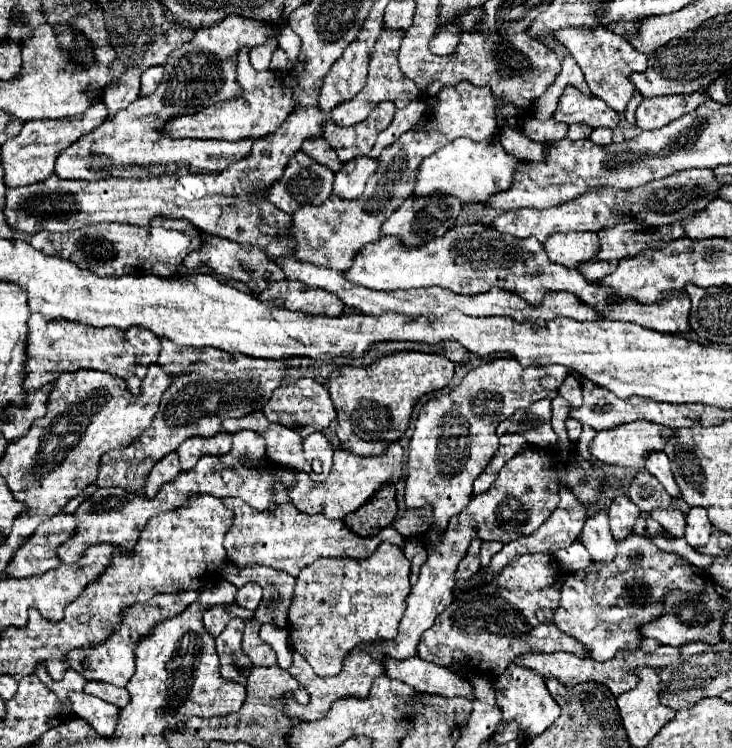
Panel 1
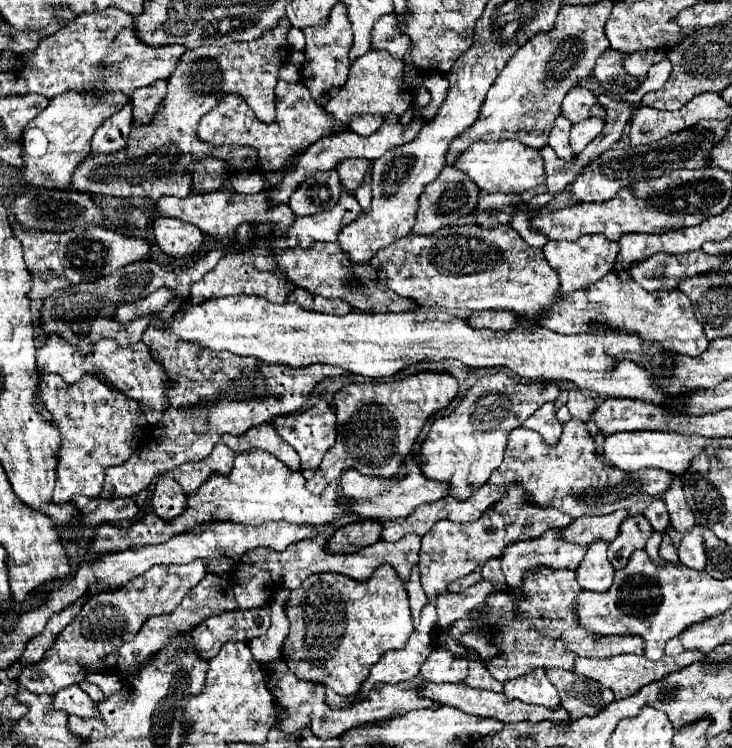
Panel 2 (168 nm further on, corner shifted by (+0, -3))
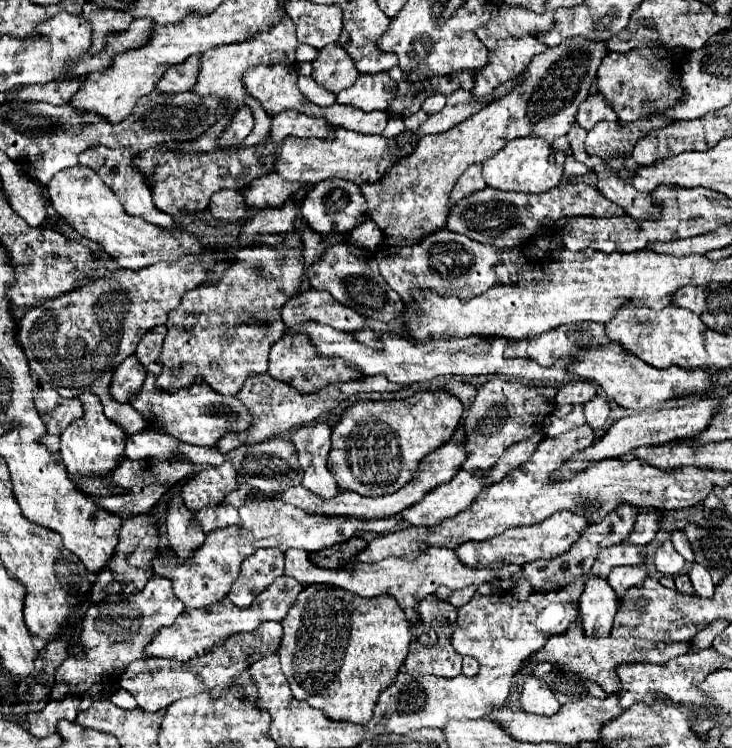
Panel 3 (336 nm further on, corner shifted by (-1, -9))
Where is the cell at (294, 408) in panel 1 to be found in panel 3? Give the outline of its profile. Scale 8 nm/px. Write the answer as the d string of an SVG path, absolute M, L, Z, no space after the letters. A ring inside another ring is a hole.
M317 423L313 427L299 427L291 435L291 441L299 453L299 463L305 471L303 487L323 499L335 497L335 493L339 493L339 487L327 469L331 429L325 423Z

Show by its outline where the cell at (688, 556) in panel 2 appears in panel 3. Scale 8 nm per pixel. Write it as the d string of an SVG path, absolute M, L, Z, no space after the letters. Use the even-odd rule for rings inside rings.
M695 563L691 567L689 577L691 577L691 583L693 583L693 587L695 587L695 591L697 591L699 597L713 597L715 595L715 585L713 585L711 575L707 573L707 569L703 569L701 565Z

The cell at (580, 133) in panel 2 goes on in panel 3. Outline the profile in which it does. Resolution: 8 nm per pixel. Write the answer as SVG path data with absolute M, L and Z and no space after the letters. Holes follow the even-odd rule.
M651 115L649 119L623 123L623 121L601 121L589 133L585 141L585 149L589 155L597 155L603 159L617 159L633 151L635 143L643 139L649 131L667 127L677 119Z

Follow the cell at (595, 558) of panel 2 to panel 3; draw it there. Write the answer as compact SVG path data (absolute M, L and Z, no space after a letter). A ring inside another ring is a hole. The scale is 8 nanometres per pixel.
M589 579L581 595L583 633L587 637L609 637L613 617L617 613L617 599L605 579Z

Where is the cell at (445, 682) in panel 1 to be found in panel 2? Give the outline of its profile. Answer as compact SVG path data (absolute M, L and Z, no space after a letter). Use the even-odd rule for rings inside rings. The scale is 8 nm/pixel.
M422 681L422 691L424 697L436 701L436 703L446 703L446 705L452 705L464 713L470 713L470 715L480 715L480 717L490 717L490 719L498 719L502 723L516 723L516 721L554 721L554 723L568 723L568 713L564 707L558 707L558 709L546 709L546 707L540 707L540 705L526 705L522 701L514 701L514 699L506 699L504 693L494 693L494 691L486 691L486 689L474 689L466 683L432 683L432 681Z

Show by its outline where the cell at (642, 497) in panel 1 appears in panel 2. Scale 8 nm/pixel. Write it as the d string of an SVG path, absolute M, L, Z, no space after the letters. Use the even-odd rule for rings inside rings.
M652 499L650 505L644 509L644 517L650 521L650 525L656 531L664 531L670 523L670 517L668 517L668 511L662 499Z

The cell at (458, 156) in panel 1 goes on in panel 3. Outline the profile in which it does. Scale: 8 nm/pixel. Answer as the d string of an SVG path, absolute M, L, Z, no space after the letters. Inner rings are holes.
M521 137L509 141L505 149L495 153L491 159L483 163L483 179L489 187L501 191L523 191L523 193L545 193L557 187L563 179L563 167L551 161L553 147L547 141L539 141L533 137Z

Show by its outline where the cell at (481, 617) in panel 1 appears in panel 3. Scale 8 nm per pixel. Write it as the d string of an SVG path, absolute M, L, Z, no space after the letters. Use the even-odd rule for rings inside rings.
M577 619L569 633L555 635L547 639L547 645L531 657L531 661L549 661L553 665L563 667L565 671L573 671L581 677L587 677L595 683L599 683L605 693L615 693L619 689L619 675L615 673L615 667L627 665L627 663L667 663L673 657L679 657L687 653L693 645L693 639L677 641L677 643L659 643L659 641L647 641L647 639L591 639L583 635L581 619Z

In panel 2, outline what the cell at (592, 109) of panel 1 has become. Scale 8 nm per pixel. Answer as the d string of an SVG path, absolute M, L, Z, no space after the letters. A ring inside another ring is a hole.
M572 87L562 103L562 117L566 117L572 123L578 123L594 115L606 119L606 109L598 105L596 95L584 87Z

